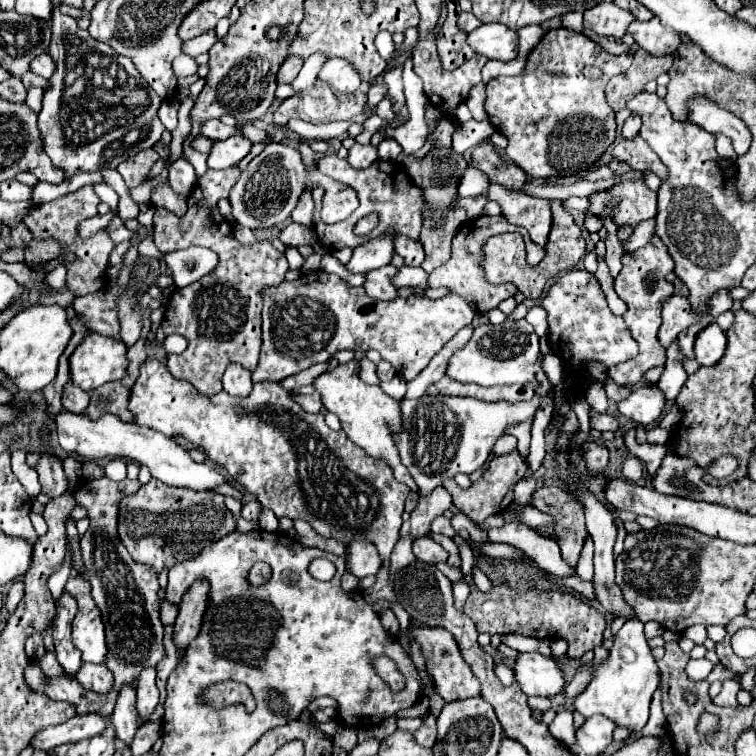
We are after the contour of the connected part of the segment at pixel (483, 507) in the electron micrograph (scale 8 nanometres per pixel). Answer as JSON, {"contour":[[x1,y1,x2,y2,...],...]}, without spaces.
{"contour":[[511,451,509,455,499,455,499,457,491,459,489,469,485,471,485,475,481,479,477,479,473,483,471,489,463,491,455,483,455,479,443,481,443,487,453,495,453,505,459,511,463,511,465,515,469,515,475,523,483,523,487,517,491,517,495,513,501,513,501,511,505,511,511,505,511,501,513,501,513,487,523,479,525,471,527,471,525,459,519,455,519,451]]}

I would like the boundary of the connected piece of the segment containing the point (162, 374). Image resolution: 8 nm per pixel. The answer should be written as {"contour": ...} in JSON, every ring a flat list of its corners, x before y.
{"contour":[[147,357,139,367,139,377,131,387,129,411,135,415,137,425,153,427,169,437,185,437,193,445,199,445,211,461,225,467,227,473,237,479,255,499,263,503,263,507,271,509,277,519,303,519,307,521,319,535,333,537,341,543,349,543,351,539,369,539,377,545,382,567,377,574,377,581,369,587,363,597,369,605,384,599,389,604,397,602,393,587,389,583,389,555,399,539,403,503,409,495,409,487,403,487,393,477,393,469,383,459,375,459,367,455,361,447,351,443,347,435,339,435,331,431,321,413,305,413,297,403,293,403,291,393,285,391,279,383,263,381,255,383,253,391,247,399,235,399,221,391,219,395,199,395,191,383,177,381,167,367,155,357]]}

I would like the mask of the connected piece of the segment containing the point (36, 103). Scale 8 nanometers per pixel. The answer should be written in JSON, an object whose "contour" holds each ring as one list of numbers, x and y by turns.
{"contour":[[31,87,27,89,27,98,26,103,35,111,36,113,39,113,42,109,42,100,44,91,42,91,42,88,38,87]]}

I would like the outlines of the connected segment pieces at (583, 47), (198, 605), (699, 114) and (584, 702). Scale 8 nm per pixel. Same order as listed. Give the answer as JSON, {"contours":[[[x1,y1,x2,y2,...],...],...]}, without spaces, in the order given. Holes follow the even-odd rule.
{"contours":[[[551,29,543,35,539,45,529,53,527,71,521,77,495,77,487,83,487,99,485,113,491,119,491,125,509,139,509,147,505,155,519,165,529,177,545,179,545,177,567,177,587,171,603,151,615,141,615,111,607,105,605,87,611,77,621,75,629,69,633,53,611,55,601,45,591,41,583,33,575,33,571,29],[585,65,599,65,605,75,597,81,579,81],[563,71,565,77,553,77,551,73]],[[197,579,183,595,175,621,177,647,187,647,199,635,203,613,207,609,207,593,209,593,207,579]],[[693,95,687,101,687,119,711,133,723,133,731,137,737,153,747,153,751,145,751,133,745,123,705,95]],[[627,619,615,635,615,645,609,651,609,657,595,665,591,683,579,697,575,697,574,708,585,718,603,715,615,721,619,727,627,727,629,733,637,733,647,725,651,695,657,687,659,669,643,635,643,623,639,619]]]}

